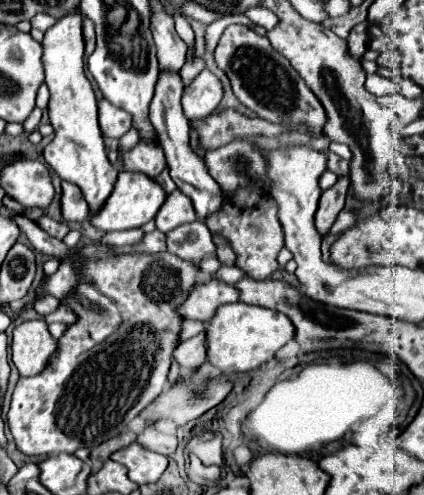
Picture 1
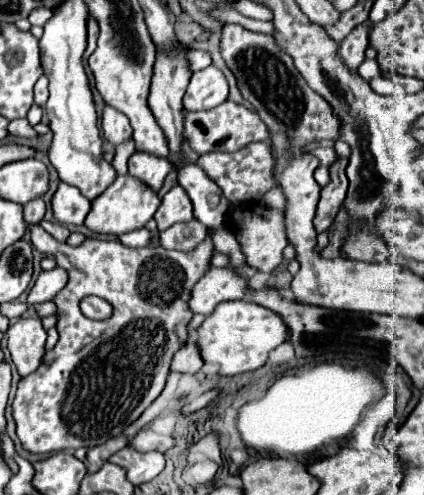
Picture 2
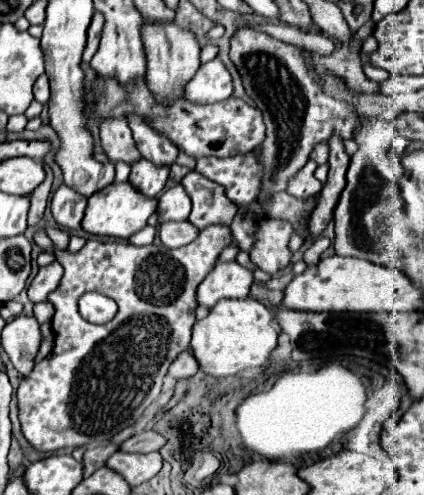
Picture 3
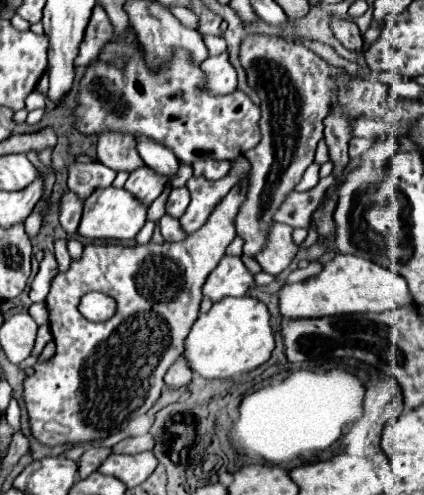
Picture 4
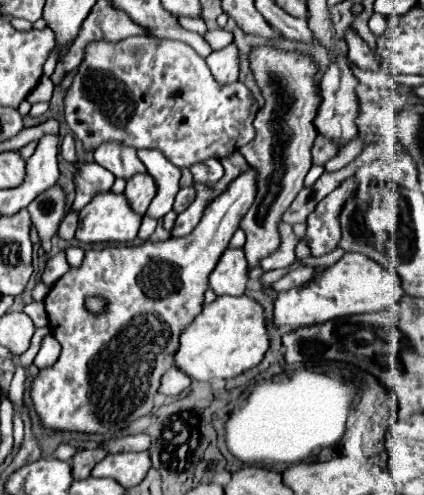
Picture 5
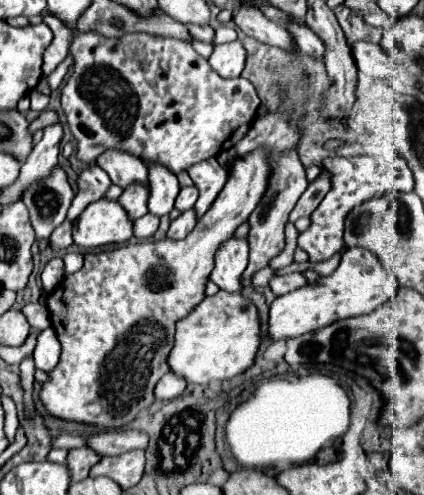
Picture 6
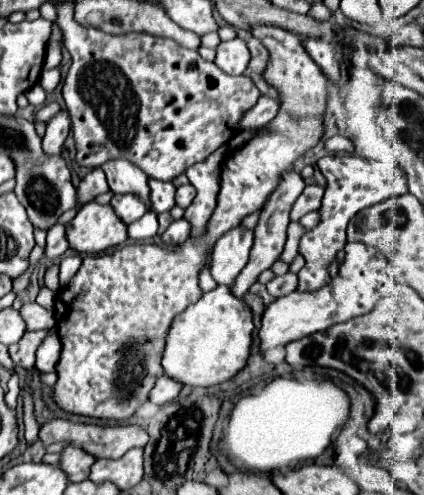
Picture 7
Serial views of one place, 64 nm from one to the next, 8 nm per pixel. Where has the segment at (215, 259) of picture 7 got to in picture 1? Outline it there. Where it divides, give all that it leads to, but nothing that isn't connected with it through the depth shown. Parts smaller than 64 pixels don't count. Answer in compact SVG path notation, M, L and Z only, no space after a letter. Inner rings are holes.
M210 278L204 284L194 286L194 290L188 294L188 298L176 308L182 320L200 320L204 324L210 322L210 318L216 314L218 306L230 304L238 300L238 292L232 284L218 282Z

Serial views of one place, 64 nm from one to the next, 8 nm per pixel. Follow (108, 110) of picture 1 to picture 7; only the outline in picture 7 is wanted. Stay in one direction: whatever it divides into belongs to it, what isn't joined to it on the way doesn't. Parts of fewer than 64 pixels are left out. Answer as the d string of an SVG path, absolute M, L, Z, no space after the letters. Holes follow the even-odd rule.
M108 160L102 166L106 178L108 178L108 186L110 190L114 190L116 194L136 194L140 196L140 200L148 204L148 176L132 162L128 160Z

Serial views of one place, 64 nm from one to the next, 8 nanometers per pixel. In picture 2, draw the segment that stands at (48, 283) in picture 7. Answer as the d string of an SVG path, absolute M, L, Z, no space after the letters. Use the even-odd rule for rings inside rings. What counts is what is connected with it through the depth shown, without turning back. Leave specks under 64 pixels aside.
M42 220L42 222L40 222L40 226L60 242L66 242L68 234L70 234L70 230L68 230L66 226L56 224L56 222L46 222L46 220Z

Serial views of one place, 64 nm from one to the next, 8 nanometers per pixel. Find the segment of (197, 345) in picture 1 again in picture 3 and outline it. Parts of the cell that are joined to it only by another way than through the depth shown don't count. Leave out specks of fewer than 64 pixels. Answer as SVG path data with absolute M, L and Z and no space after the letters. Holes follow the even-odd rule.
M186 348L186 350L184 350L184 352L180 352L180 356L172 362L172 366L170 366L168 374L170 374L172 378L180 380L180 378L190 378L190 376L194 376L198 370L200 370L198 360L194 358L192 350L190 350L190 348Z

